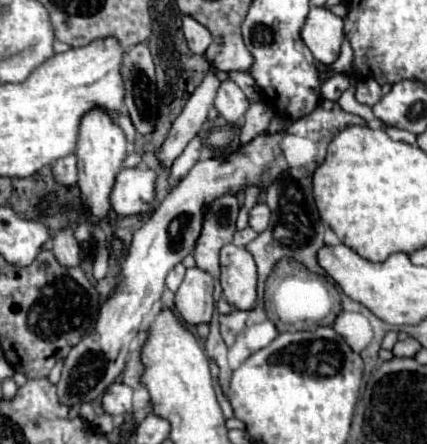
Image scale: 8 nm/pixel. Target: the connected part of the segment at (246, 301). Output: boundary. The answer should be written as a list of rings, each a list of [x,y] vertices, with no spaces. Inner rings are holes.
[[[232,243],[220,251],[220,285],[226,301],[236,309],[252,309],[256,303],[256,263],[246,247]]]

